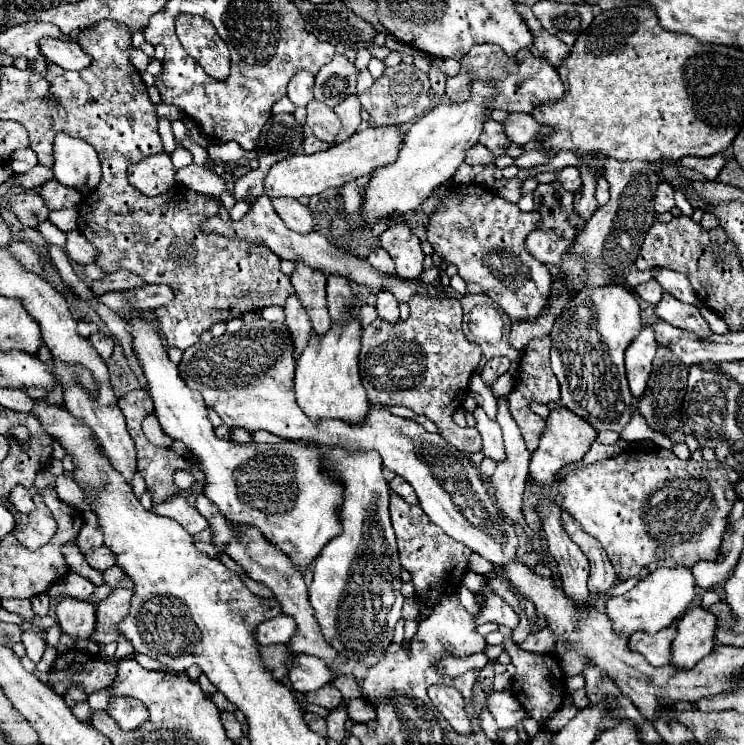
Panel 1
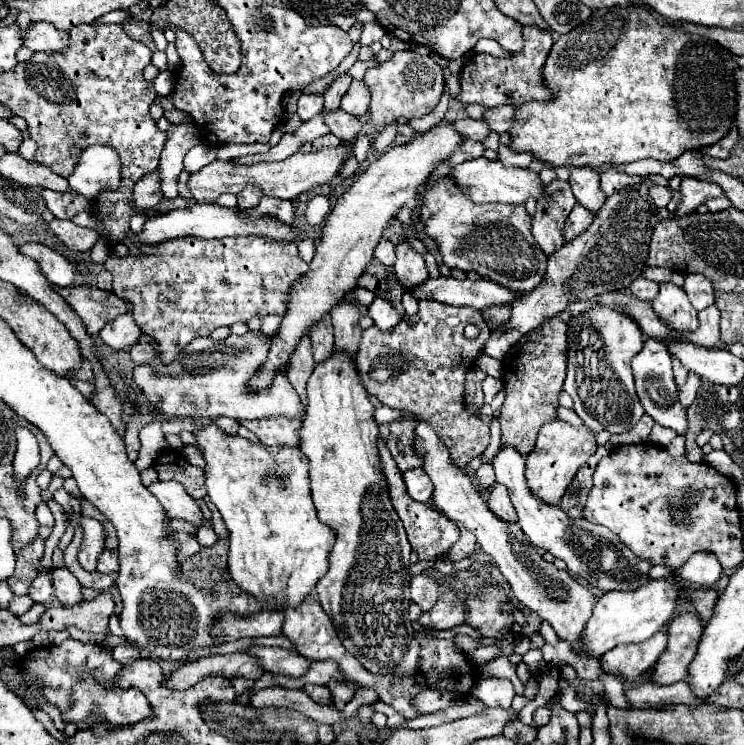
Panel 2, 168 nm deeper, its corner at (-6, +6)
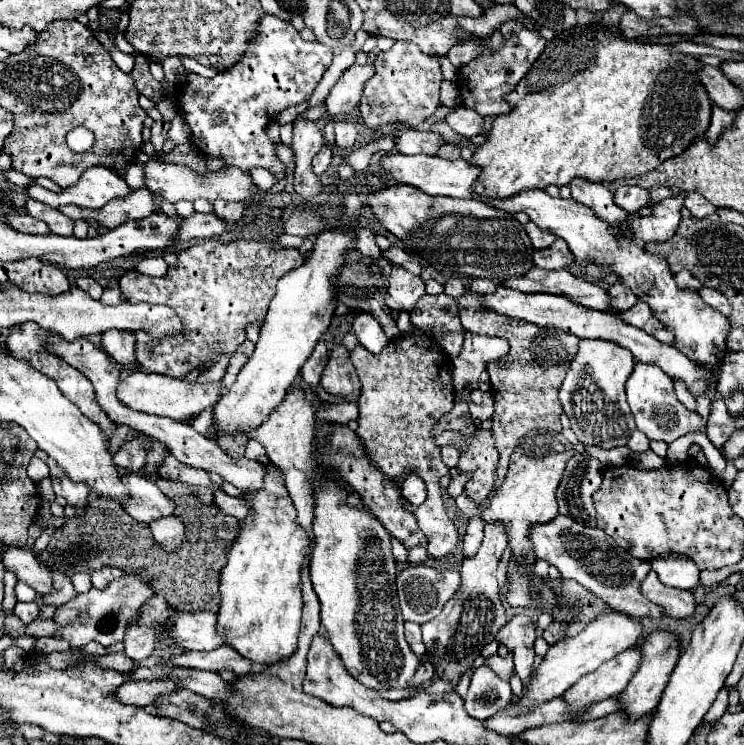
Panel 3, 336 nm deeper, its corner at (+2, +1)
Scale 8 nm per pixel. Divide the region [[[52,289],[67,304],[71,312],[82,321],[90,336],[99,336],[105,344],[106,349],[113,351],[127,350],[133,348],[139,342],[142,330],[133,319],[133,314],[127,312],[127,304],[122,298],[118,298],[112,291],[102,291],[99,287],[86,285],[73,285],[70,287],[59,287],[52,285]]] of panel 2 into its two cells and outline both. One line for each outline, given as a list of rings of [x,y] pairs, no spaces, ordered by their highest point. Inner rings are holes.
[[[52,285],[52,289],[67,304],[71,312],[82,321],[90,336],[99,336],[102,328],[110,321],[127,312],[127,304],[112,291],[102,291],[99,287],[73,285],[59,287]]]
[[[126,312],[118,315],[100,331],[99,337],[105,344],[106,349],[113,351],[133,348],[139,342],[142,330],[133,319],[133,314]]]

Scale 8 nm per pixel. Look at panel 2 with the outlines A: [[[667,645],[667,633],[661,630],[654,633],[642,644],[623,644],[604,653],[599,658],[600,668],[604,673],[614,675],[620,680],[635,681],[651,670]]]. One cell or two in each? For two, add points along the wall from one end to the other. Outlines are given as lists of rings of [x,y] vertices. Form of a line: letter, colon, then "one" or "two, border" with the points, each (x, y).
A: one

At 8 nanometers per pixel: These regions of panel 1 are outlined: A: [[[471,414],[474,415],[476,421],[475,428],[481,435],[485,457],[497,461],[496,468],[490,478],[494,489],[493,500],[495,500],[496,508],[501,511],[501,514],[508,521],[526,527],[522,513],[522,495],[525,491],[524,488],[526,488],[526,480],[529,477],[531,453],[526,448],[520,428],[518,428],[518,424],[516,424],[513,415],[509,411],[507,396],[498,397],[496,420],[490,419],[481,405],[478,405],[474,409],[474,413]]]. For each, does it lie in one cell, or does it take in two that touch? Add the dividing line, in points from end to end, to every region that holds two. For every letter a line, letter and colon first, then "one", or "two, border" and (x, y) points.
A: two, border (496, 420), (502, 433), (504, 449), (504, 456), (497, 462)

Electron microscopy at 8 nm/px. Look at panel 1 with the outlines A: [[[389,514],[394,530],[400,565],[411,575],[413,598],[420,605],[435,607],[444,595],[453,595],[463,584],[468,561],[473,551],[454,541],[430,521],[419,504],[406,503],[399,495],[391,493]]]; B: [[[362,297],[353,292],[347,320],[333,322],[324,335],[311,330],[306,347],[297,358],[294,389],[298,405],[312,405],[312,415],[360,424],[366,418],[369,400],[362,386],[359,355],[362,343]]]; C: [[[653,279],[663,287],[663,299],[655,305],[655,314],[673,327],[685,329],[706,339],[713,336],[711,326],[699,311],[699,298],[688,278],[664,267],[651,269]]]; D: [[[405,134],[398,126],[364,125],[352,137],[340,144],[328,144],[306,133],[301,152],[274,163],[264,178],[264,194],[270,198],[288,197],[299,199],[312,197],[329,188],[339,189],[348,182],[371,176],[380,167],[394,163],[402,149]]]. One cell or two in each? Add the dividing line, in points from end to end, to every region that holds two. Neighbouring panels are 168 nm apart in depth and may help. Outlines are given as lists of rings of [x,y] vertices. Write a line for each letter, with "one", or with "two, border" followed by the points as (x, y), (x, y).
A: one
B: one
C: two, border (665, 292), (684, 302), (698, 305)
D: two, border (331, 146), (312, 153), (301, 152)

